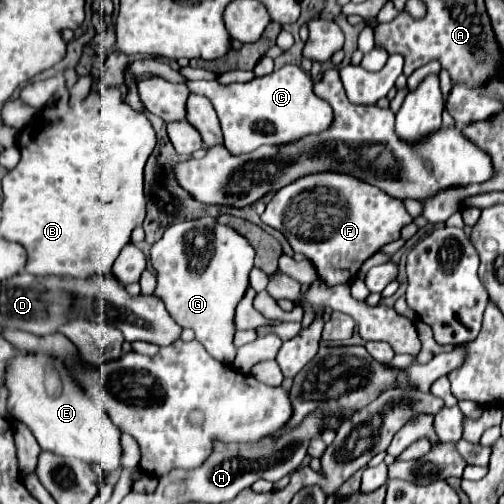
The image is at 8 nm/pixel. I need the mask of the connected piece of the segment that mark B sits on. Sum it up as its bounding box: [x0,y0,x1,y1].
[1,89,157,279]

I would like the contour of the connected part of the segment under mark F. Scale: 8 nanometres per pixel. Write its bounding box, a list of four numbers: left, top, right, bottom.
[261,171,413,285]

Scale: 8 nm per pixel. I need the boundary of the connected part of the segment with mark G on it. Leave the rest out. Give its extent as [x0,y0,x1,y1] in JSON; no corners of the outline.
[151,219,255,363]

